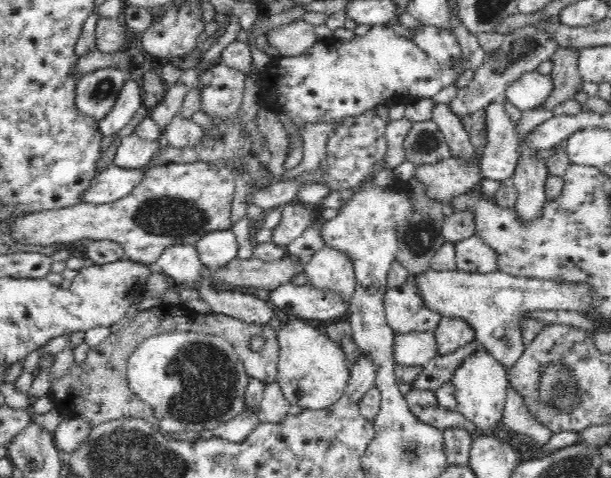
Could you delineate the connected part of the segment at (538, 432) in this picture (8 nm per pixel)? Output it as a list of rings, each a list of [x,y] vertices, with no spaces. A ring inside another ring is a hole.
[[[508,383],[508,391],[506,392],[506,403],[501,425],[503,430],[513,430],[517,433],[526,434],[543,445],[549,441],[553,434],[548,427],[533,419],[525,405],[523,396],[519,396],[519,393],[513,390],[510,383]]]

